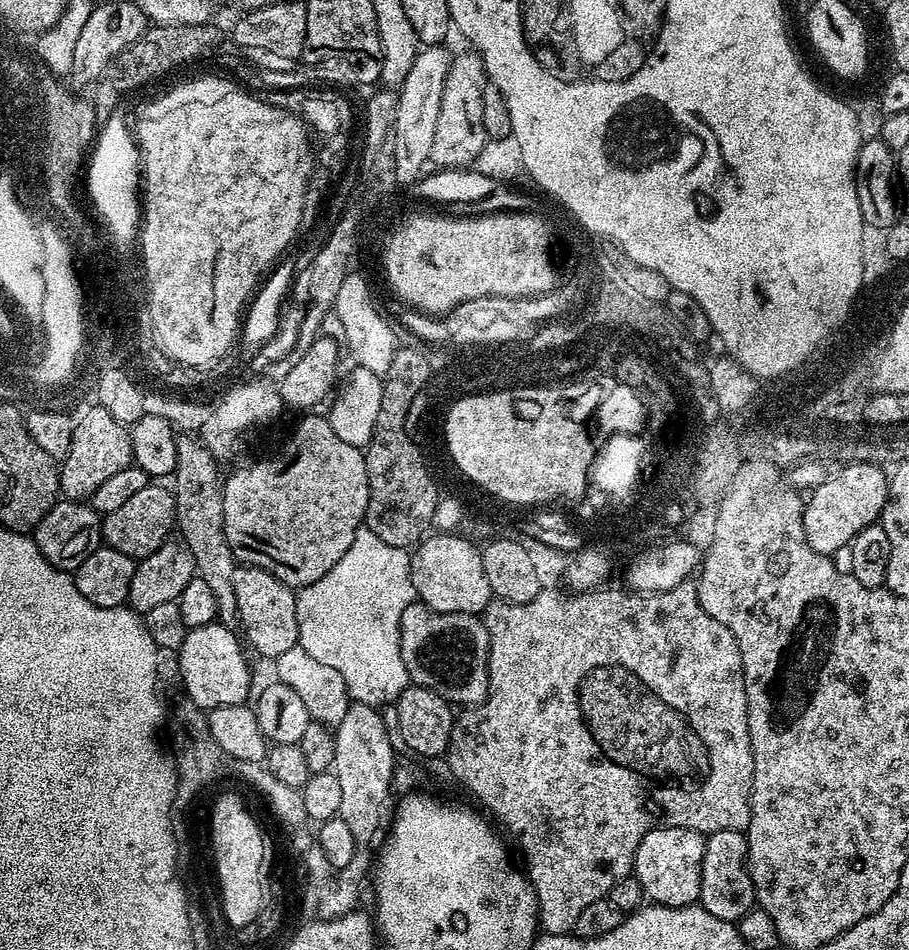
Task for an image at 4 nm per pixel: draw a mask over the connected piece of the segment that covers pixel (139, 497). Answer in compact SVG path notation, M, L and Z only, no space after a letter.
M150 482L138 494L130 497L119 510L114 510L102 520L102 540L105 545L134 561L142 561L154 554L173 535L177 527L176 497L171 487L163 488L163 483Z

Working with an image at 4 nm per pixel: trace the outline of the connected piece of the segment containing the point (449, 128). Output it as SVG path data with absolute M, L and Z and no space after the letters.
M468 50L465 56L457 55L448 71L444 87L442 110L438 116L438 130L434 132L431 163L441 169L467 169L475 165L490 139L484 125L484 91L490 83L484 62L475 51Z

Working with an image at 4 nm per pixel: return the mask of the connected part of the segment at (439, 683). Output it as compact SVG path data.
M414 602L402 616L400 637L412 684L434 690L453 706L483 704L488 697L490 634L479 615L433 612L425 604Z

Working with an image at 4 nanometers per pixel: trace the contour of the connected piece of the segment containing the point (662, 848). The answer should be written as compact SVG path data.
M655 828L646 833L636 851L634 875L652 904L686 908L699 901L705 839L705 833L689 828Z

